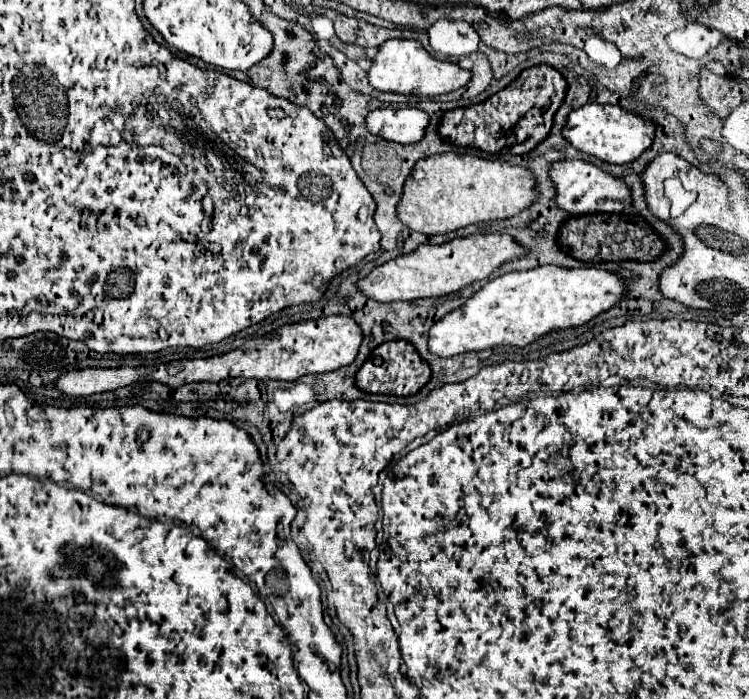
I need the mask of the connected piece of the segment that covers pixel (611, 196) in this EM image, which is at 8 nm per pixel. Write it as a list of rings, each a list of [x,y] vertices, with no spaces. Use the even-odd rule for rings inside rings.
[[[555,161],[549,167],[549,179],[555,189],[555,205],[569,215],[583,215],[583,213],[621,213],[629,209],[631,193],[621,179],[601,171],[599,167],[585,163],[585,161]]]

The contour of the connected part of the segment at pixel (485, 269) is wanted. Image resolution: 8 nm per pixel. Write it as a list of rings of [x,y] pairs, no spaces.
[[[475,233],[469,237],[453,239],[441,245],[419,245],[413,253],[399,255],[369,273],[369,277],[357,281],[357,289],[379,303],[393,301],[415,301],[425,297],[441,297],[455,293],[465,285],[471,285],[479,279],[489,277],[501,263],[511,261],[525,251],[509,237],[499,233]]]

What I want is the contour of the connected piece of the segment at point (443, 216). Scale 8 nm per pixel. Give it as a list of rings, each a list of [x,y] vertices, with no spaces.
[[[459,153],[431,155],[417,161],[415,169],[417,167],[425,175],[419,181],[405,181],[403,197],[399,199],[395,213],[405,227],[419,233],[449,233],[489,219],[507,219],[535,201],[533,179],[525,167]]]

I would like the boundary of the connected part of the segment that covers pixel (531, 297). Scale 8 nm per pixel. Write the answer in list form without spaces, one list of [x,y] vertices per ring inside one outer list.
[[[543,265],[529,271],[511,271],[473,293],[465,305],[441,317],[429,331],[429,351],[437,357],[453,357],[467,351],[481,351],[495,345],[525,347],[553,329],[567,329],[587,323],[613,307],[625,293],[621,277],[595,269],[565,269]]]

